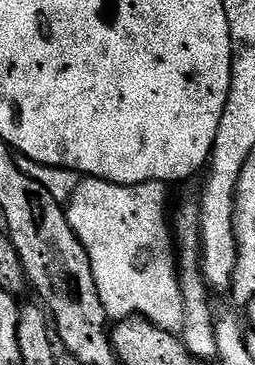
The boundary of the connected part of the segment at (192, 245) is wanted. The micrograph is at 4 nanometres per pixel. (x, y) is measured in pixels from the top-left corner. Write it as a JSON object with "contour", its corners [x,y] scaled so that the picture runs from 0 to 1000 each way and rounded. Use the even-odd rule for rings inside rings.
{"contour":[[[63,427],[82,474],[192,529],[212,548],[263,556],[263,603],[318,660],[380,770],[380,803],[424,877],[557,868],[675,912],[722,885],[710,926],[737,953],[835,929],[835,860],[812,844],[820,789],[796,773],[780,592],[761,564],[733,567],[686,611],[702,652],[702,753],[686,745],[686,677],[671,668],[671,622],[655,614],[655,523],[631,501],[475,507],[408,490],[322,485],[294,466],[161,452],[125,436]]]}

